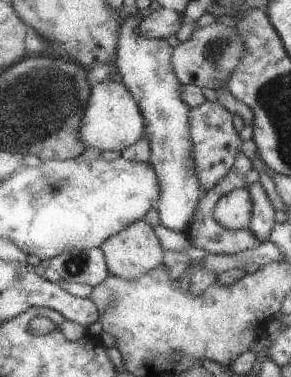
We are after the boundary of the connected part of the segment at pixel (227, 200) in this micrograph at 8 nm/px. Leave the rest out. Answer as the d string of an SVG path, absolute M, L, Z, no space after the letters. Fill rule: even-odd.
M246 187L231 190L221 196L212 209L212 218L225 229L243 229L250 217L251 202Z

